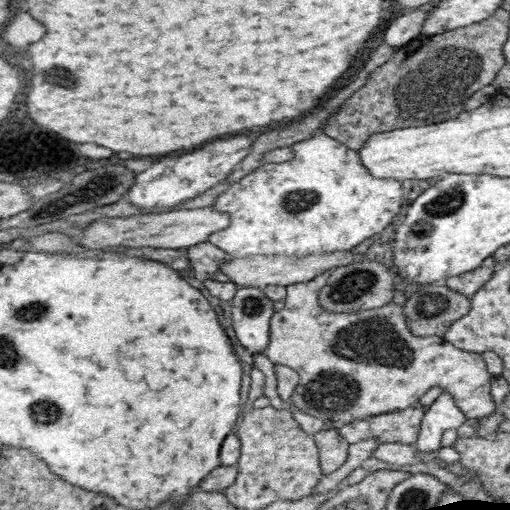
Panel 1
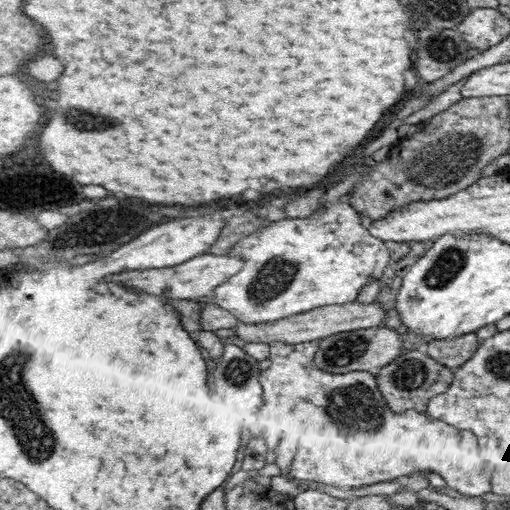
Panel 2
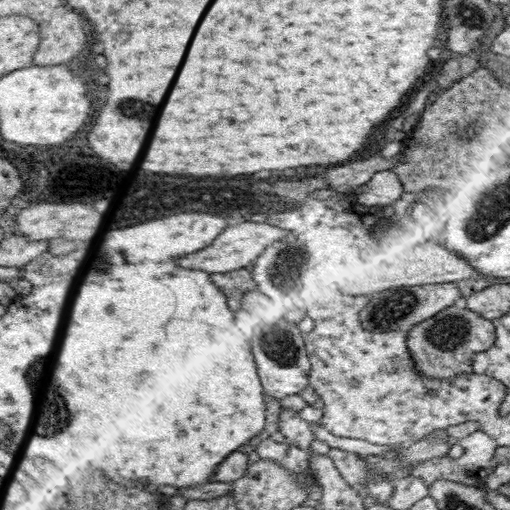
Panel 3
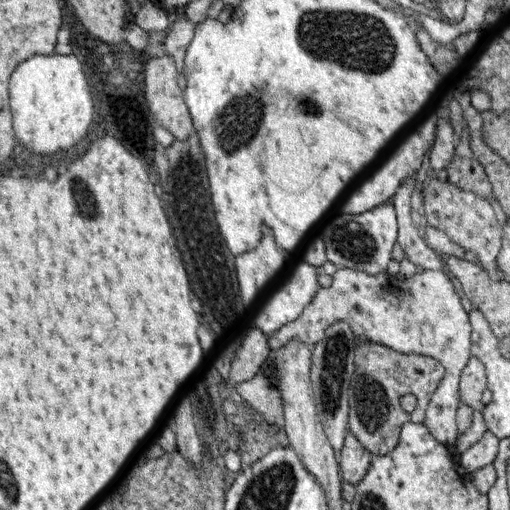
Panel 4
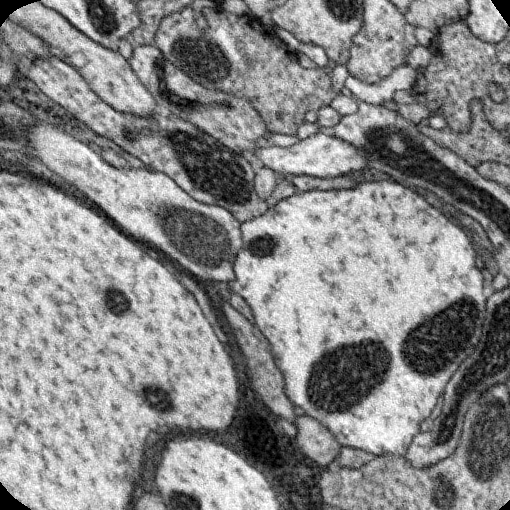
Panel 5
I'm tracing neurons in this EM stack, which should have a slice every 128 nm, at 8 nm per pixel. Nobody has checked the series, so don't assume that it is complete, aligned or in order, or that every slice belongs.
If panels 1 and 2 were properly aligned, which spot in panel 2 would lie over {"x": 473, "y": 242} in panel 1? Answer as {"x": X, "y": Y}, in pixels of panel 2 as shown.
{"x": 463, "y": 317}

